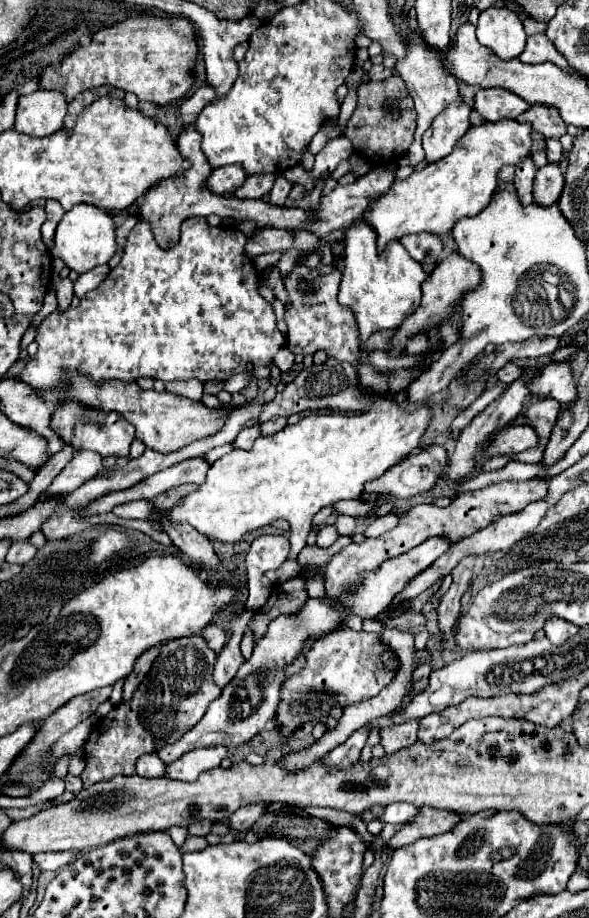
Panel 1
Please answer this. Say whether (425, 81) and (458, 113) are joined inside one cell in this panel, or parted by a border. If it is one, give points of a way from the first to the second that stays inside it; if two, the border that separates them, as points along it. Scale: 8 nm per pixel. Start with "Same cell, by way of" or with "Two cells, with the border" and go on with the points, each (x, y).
Two cells, with the border (431, 125), (433, 123), (433, 120), (436, 120), (437, 116), (440, 116), (441, 112), (446, 111), (446, 109), (452, 103), (461, 103), (462, 101)

